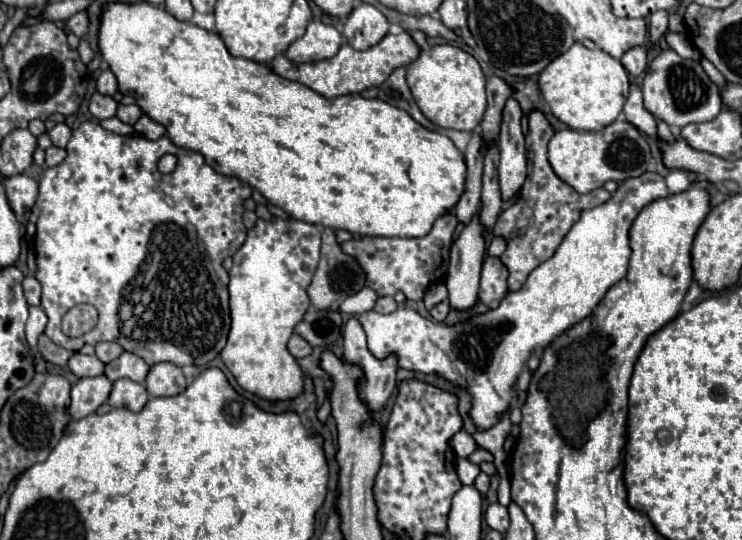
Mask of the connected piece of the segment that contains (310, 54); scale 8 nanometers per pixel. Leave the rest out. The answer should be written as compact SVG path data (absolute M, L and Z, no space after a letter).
M312 21L308 23L306 33L288 47L286 57L294 63L322 61L334 57L340 45L342 45L342 37L332 25L324 25L322 21Z

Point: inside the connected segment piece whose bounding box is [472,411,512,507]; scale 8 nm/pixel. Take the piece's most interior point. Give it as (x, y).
(492, 439)

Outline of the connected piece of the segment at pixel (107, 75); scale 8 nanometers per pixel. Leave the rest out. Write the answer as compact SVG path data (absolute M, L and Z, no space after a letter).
M106 69L106 71L102 71L102 75L98 77L98 81L96 81L96 89L98 89L98 93L102 93L102 95L114 95L116 93L116 87L118 87L118 83L116 83L116 77Z

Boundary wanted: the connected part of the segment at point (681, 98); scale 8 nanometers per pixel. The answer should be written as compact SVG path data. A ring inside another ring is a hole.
M662 51L648 67L642 83L644 107L664 123L672 127L684 127L688 123L712 121L722 109L720 89L710 81L698 61L682 59L676 51Z

